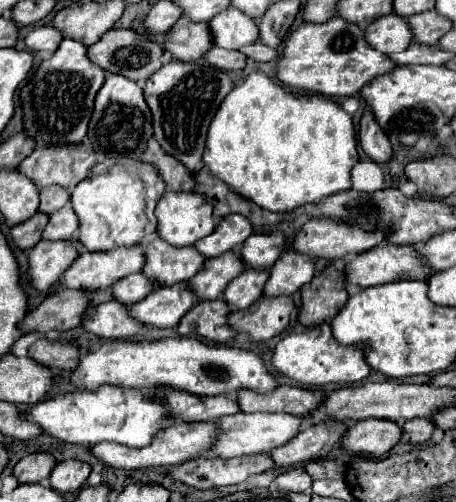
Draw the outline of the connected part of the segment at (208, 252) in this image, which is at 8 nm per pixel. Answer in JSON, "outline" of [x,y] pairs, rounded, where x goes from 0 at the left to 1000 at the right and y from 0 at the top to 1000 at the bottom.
{"outline":[[[507,426],[507,430],[493,430],[476,446],[467,466],[450,470],[450,478],[436,478],[428,486],[428,494],[450,514],[471,514],[471,510],[485,510],[493,502],[507,502],[515,490],[524,494],[550,462],[555,462],[555,454],[550,454],[546,438],[537,438],[537,430]]]}

